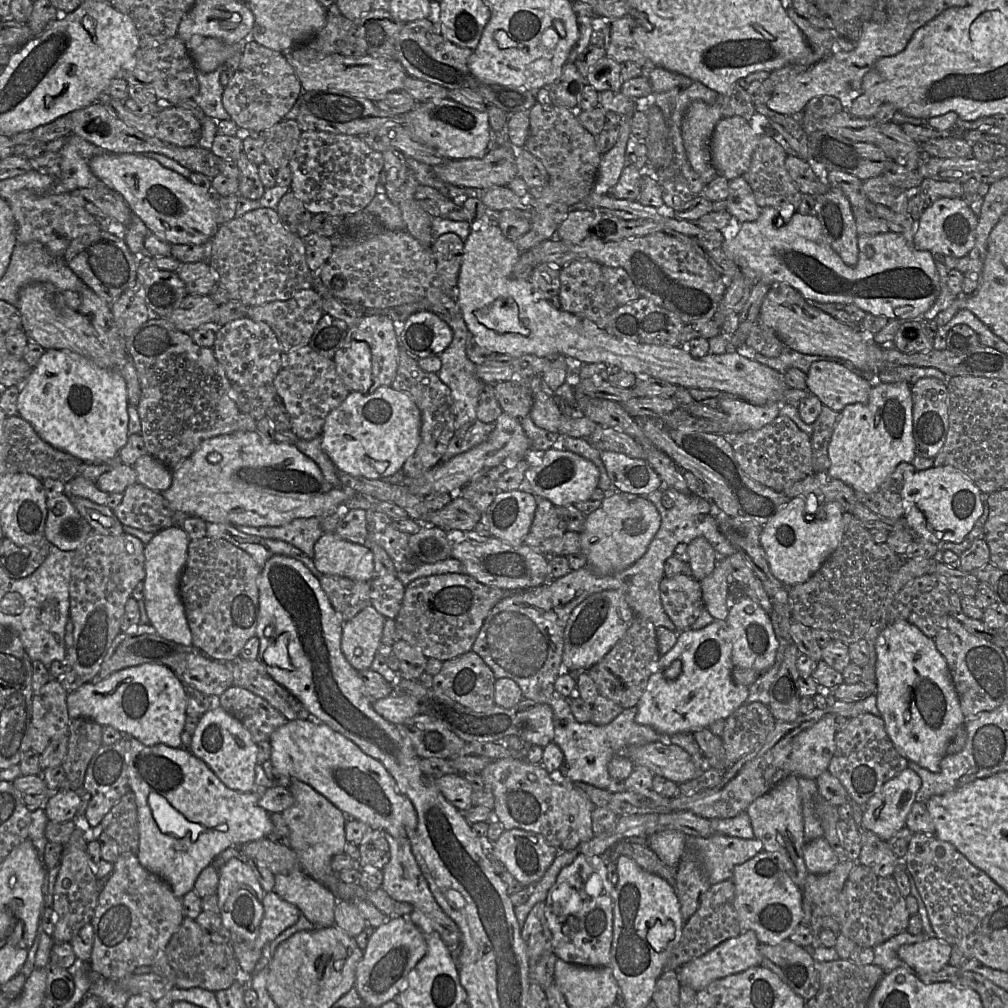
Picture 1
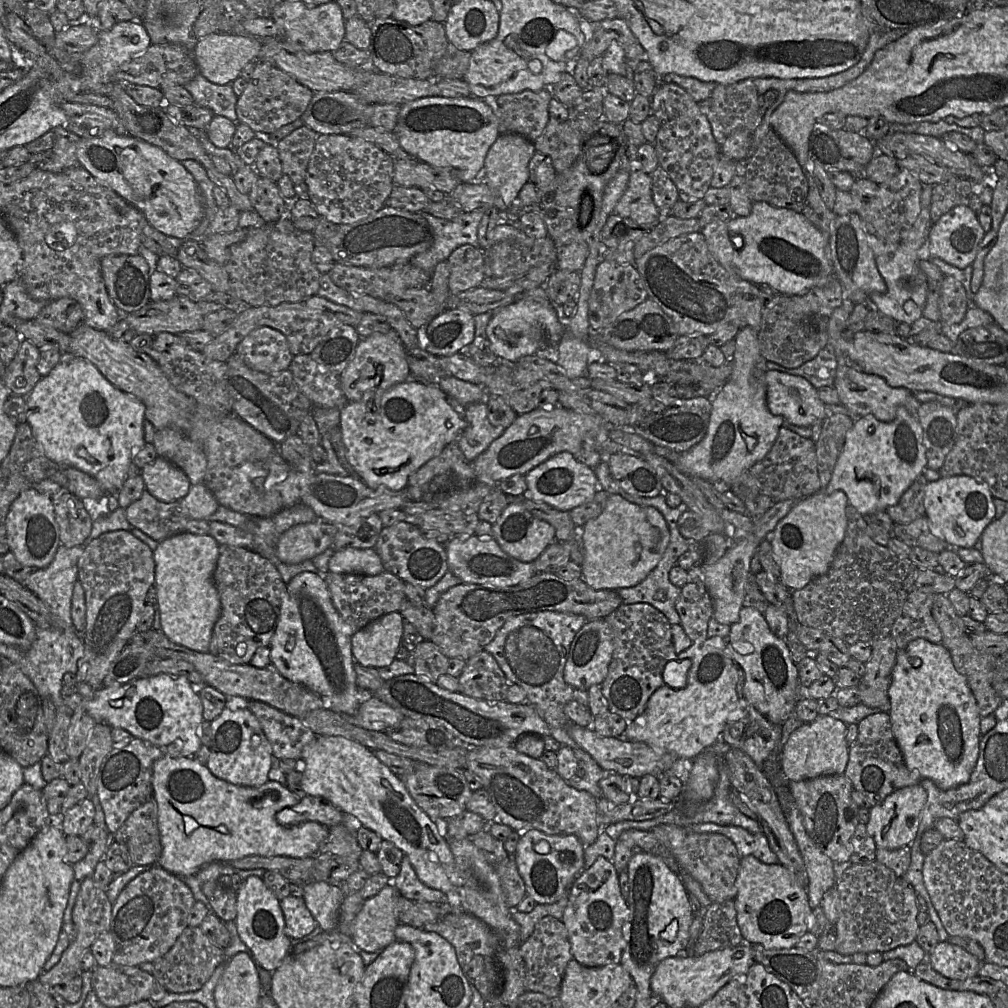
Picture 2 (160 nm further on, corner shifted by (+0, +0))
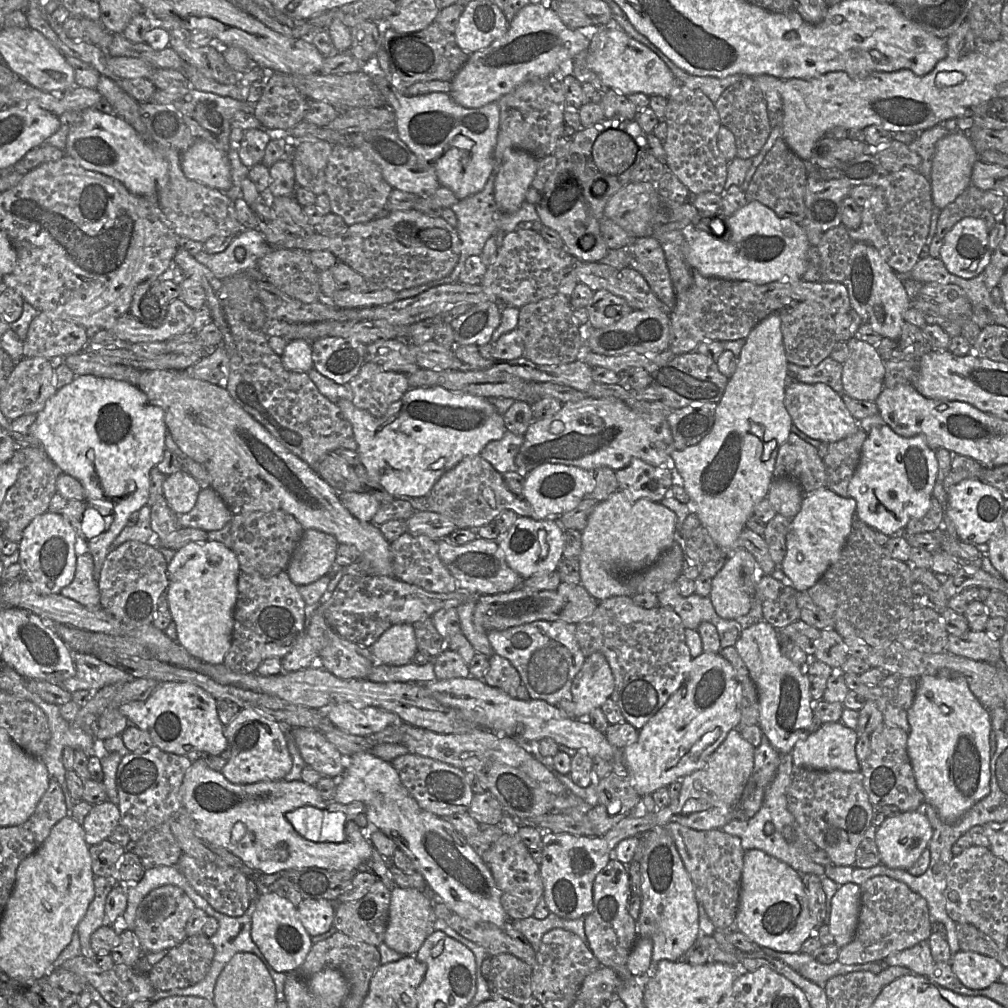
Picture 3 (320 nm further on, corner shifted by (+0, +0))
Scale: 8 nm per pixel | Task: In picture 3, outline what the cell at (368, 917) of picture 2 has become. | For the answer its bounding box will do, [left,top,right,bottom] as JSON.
[383,887,432,956]

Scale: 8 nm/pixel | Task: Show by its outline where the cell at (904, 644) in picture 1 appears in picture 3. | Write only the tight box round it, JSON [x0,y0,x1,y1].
[907,675,990,824]

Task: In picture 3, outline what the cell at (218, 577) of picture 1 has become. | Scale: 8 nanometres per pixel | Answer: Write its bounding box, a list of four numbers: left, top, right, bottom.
[223,571,309,673]

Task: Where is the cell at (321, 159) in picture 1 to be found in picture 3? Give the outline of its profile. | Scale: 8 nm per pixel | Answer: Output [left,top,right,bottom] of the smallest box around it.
[325,144,392,225]

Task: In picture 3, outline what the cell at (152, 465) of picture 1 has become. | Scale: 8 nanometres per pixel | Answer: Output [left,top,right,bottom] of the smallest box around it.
[162,470,200,514]

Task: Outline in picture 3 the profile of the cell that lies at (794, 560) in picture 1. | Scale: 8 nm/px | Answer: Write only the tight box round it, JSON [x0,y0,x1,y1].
[781,488,856,592]

